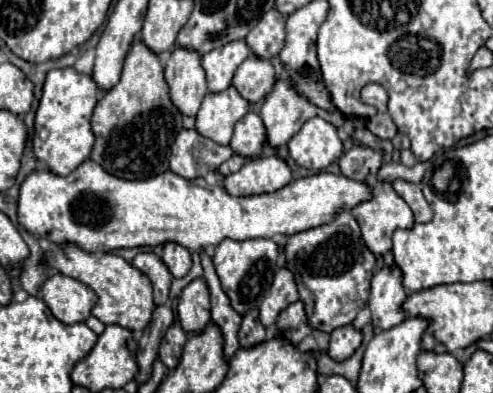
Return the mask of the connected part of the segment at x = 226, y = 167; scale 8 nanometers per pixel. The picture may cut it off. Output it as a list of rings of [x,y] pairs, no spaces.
[[[232,156],[230,160],[226,160],[226,162],[218,168],[218,172],[220,172],[222,176],[228,176],[228,174],[238,172],[238,170],[242,168],[242,164],[244,164],[244,158],[242,158],[242,156]]]

